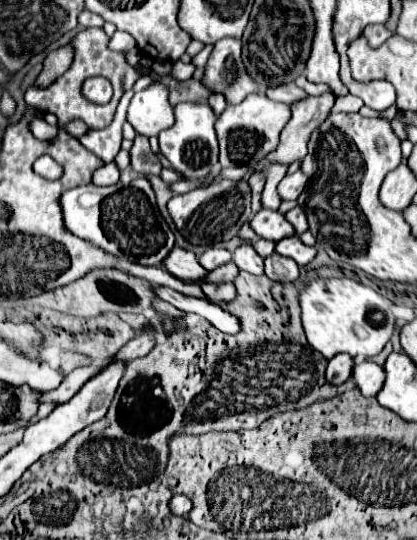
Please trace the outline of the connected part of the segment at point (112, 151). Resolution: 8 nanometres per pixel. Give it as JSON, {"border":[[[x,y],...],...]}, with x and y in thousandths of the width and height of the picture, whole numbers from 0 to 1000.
{"border":[[[336,143],[336,146],[321,154],[321,161],[293,176],[269,231],[249,235],[249,239],[235,239],[235,243],[216,239],[216,243],[192,257],[197,269],[201,269],[211,280],[221,280],[225,287],[235,287],[249,302],[269,302],[273,291],[283,287],[288,265],[293,265],[293,237],[305,224],[302,202],[307,202],[312,183],[317,183],[317,176],[321,176],[326,169],[345,165],[355,154],[365,154],[360,143]]]}

